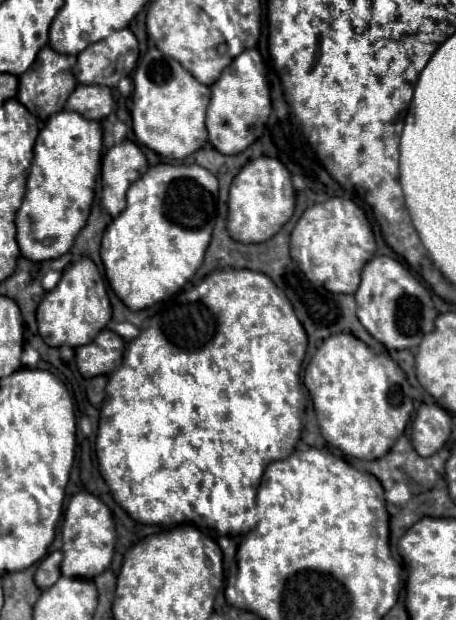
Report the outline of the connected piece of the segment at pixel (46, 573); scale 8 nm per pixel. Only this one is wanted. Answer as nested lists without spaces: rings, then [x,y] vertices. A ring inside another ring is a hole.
[[[53,551],[49,553],[37,567],[35,571],[35,585],[39,589],[47,589],[51,587],[59,577],[61,577],[61,571],[59,571],[59,565],[61,565],[61,559],[63,559],[63,553],[61,551]]]

